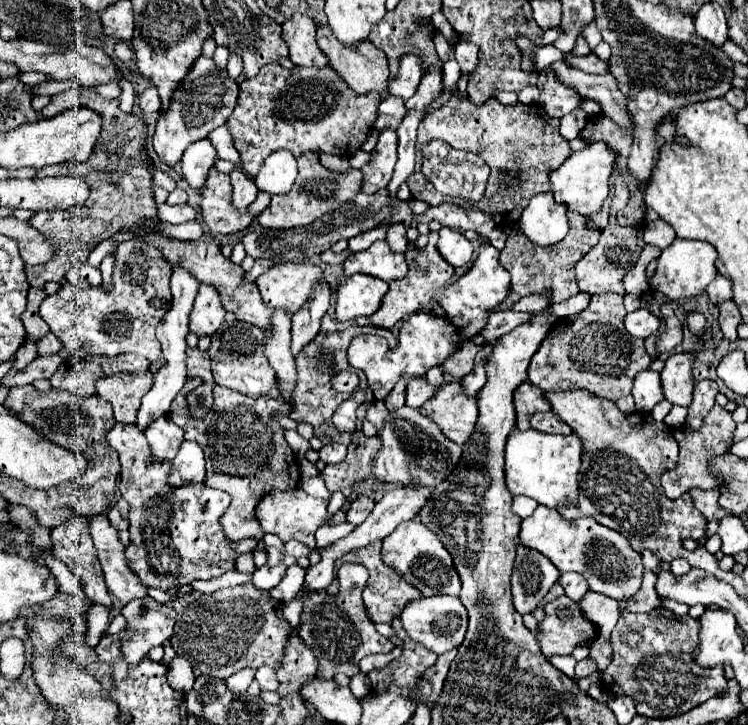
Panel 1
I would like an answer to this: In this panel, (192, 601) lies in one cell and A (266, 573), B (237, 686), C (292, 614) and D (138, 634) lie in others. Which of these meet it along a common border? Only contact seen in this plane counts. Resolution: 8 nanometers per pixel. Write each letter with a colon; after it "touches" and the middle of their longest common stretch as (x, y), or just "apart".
A: touches (258, 588)
B: touches (240, 670)
C: touches (284, 618)
D: touches (175, 621)

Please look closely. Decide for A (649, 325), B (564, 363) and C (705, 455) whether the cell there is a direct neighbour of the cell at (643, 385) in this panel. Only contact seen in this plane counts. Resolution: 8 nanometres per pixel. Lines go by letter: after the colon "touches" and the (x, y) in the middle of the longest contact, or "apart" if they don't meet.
A: apart
B: touches (635, 377)
C: apart

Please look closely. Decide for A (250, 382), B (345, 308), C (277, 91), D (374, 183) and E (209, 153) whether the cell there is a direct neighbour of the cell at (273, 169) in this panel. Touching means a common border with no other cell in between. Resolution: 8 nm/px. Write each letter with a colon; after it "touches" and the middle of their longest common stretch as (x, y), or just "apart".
A: apart
B: apart
C: touches (271, 153)
D: apart
E: apart

